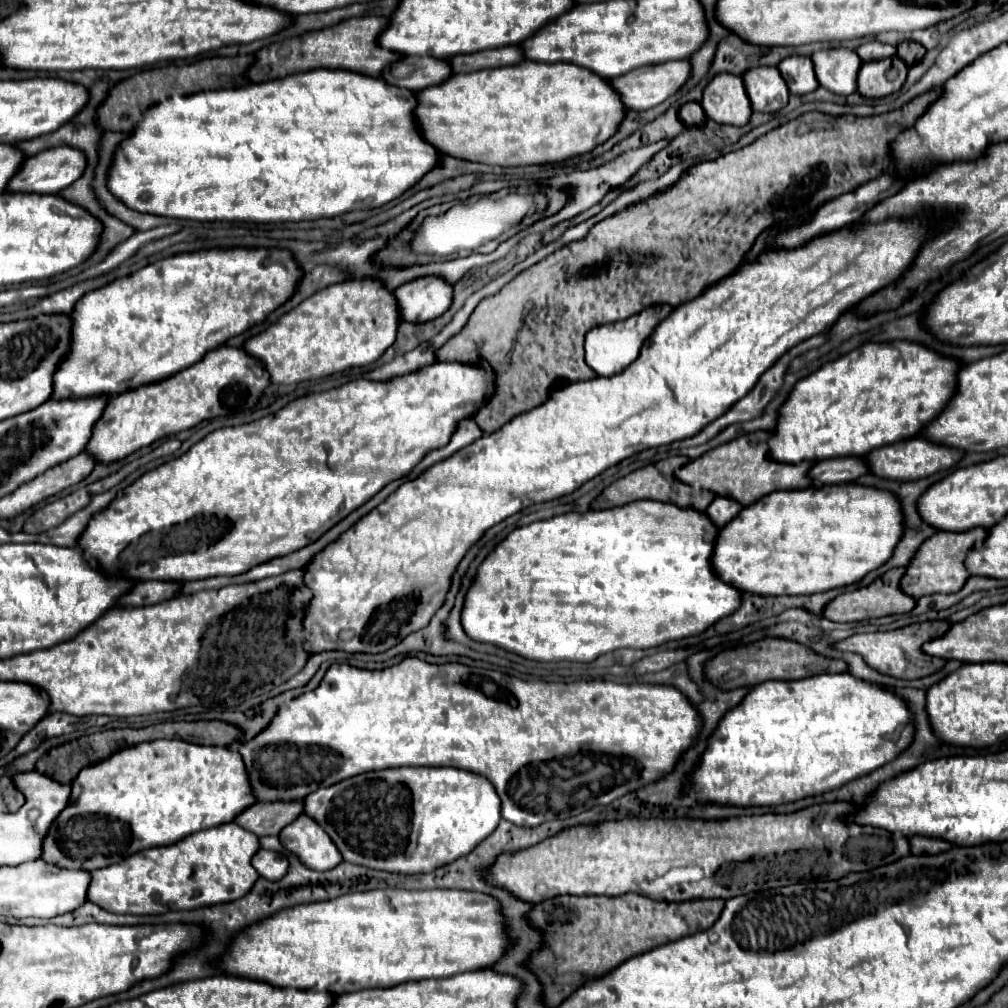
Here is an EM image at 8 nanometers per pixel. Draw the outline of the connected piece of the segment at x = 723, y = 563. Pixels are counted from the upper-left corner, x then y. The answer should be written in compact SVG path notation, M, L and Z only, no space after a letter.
M852 483L836 487L808 487L770 493L742 509L718 531L712 553L712 569L720 579L742 593L754 595L812 595L856 583L872 569L884 565L902 537L902 513L898 499L874 487Z

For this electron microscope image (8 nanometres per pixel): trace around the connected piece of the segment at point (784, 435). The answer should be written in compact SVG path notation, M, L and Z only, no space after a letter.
M910 341L866 343L836 361L824 363L820 369L800 379L790 391L784 405L778 409L778 423L768 445L768 459L778 463L824 461L836 457L862 457L872 449L910 439L944 407L952 395L952 375L960 365L952 359L938 357L938 353Z

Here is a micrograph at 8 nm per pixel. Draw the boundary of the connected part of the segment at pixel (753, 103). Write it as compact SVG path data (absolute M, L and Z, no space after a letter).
M752 67L744 75L744 89L752 111L776 113L788 103L788 87L776 67Z

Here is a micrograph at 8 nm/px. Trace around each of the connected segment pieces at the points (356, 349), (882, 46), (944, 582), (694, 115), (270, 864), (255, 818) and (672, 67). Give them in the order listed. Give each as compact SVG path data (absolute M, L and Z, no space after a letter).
M350 279L308 297L278 323L250 337L244 349L266 363L274 385L290 385L374 363L396 341L398 325L400 309L394 291L380 279Z
M870 41L870 43L860 45L856 49L856 53L860 55L862 61L872 61L872 59L884 59L884 57L896 55L896 47L892 47L888 43L880 43L880 41Z
M980 527L970 529L966 533L944 533L944 531L934 533L918 547L914 557L910 559L904 577L900 579L900 591L914 599L920 599L924 595L934 595L934 593L960 591L966 579L970 577L962 567L962 547L972 547L976 541L982 543L984 539L986 539L986 529Z
M684 103L682 107L680 107L680 111L678 111L678 117L680 117L680 121L684 123L684 125L688 125L688 127L698 127L698 125L704 125L704 121L706 121L706 117L704 117L704 111L702 111L702 107L698 105L698 103Z
M260 849L254 855L252 865L268 881L278 881L278 879L282 879L288 873L288 857L282 855L282 853L276 853L276 851Z
M304 799L290 803L256 803L236 817L244 829L254 835L278 835L286 825L290 825L300 813L304 813Z
M668 61L660 65L638 67L628 75L610 79L622 105L634 111L646 111L674 95L690 77L688 61Z

